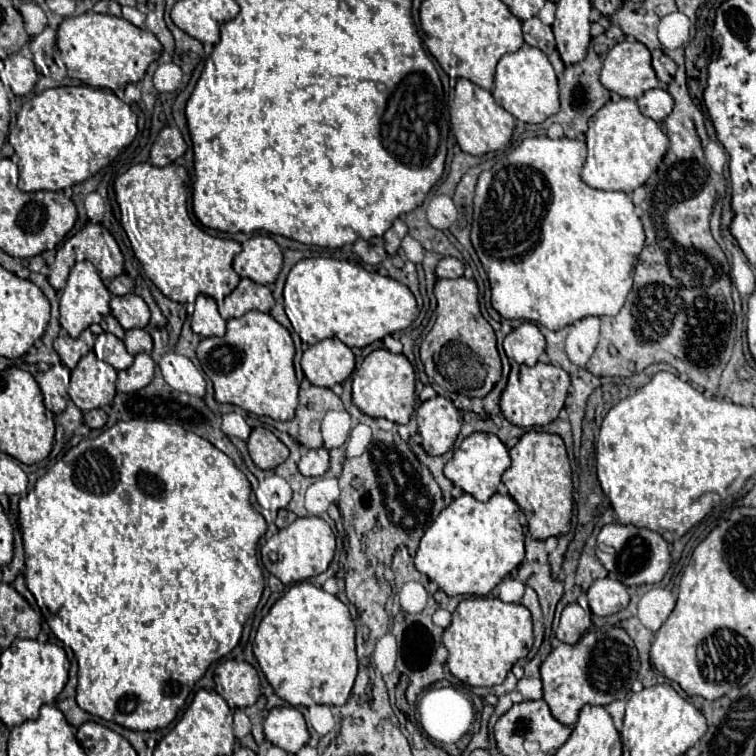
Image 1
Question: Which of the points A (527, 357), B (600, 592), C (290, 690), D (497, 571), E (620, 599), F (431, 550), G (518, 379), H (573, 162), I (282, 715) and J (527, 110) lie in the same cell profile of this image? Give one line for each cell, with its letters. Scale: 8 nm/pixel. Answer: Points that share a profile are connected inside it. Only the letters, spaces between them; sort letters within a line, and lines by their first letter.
A
B E
C
D F
G
H
I
J

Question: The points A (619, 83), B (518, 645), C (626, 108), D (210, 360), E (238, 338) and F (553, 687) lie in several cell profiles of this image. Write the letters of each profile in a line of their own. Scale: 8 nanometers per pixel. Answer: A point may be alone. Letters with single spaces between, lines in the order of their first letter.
A
B
C
D E
F

